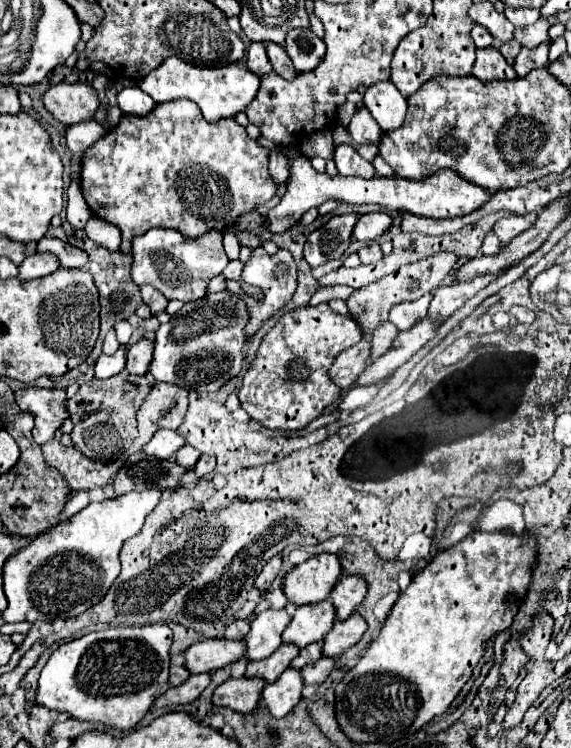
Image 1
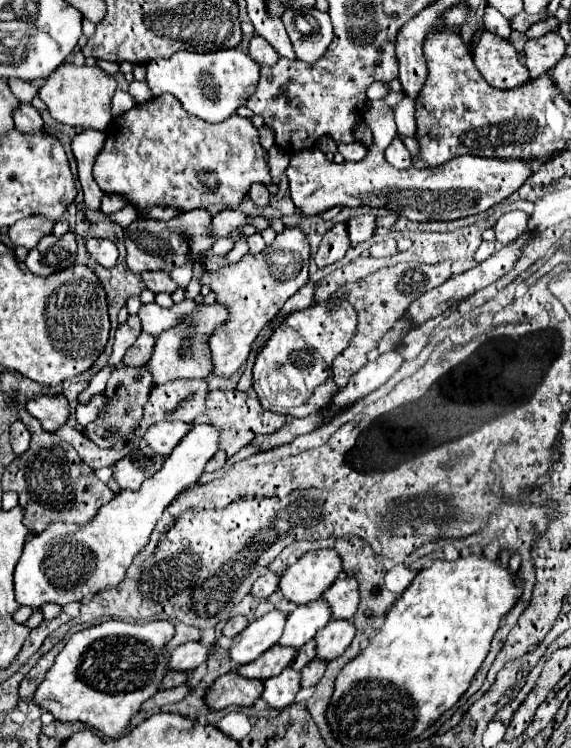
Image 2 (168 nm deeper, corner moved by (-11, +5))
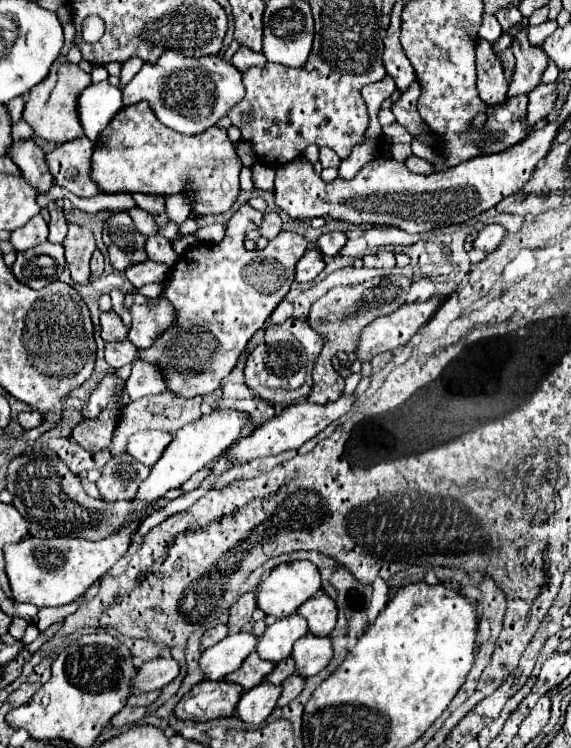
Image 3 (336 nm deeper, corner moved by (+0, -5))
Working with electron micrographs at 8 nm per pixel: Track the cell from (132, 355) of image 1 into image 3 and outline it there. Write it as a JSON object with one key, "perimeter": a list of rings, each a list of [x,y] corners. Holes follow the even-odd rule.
{"perimeter":[[[129,341],[105,343],[105,361],[113,369],[119,369],[127,363],[135,363],[137,361],[137,347],[133,347],[133,343],[129,343]]]}

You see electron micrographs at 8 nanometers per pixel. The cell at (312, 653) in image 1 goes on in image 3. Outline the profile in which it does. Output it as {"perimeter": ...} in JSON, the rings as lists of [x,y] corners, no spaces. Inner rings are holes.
{"perimeter":[[[287,657],[287,659],[283,659],[281,663],[277,663],[277,667],[275,667],[273,673],[267,675],[267,681],[273,683],[273,685],[281,685],[281,683],[283,683],[289,675],[293,675],[293,673],[295,673],[295,663],[293,663],[291,657]]]}

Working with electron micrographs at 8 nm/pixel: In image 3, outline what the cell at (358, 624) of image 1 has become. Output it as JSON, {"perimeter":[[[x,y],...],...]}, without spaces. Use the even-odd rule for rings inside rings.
{"perimeter":[[[309,633],[293,645],[291,657],[295,659],[295,667],[301,677],[313,677],[329,665],[333,657],[333,641],[331,637],[317,637]]]}

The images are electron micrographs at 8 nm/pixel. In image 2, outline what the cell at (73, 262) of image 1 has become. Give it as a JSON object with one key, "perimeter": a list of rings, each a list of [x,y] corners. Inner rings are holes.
{"perimeter":[[[86,239],[86,247],[88,247],[88,253],[106,269],[114,267],[116,265],[116,259],[118,259],[118,249],[114,245],[114,241],[110,239]]]}

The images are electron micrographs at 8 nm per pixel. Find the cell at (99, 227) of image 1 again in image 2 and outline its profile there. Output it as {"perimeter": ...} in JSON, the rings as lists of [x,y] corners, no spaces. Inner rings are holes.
{"perimeter":[[[126,205],[124,209],[120,209],[114,215],[110,215],[110,219],[116,221],[118,225],[126,225],[128,221],[134,221],[136,217],[138,217],[138,213],[136,213],[136,207],[134,205]]]}

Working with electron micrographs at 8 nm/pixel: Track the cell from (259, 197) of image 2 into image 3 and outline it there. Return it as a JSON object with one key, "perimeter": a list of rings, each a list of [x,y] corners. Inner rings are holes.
{"perimeter":[[[243,203],[239,211],[227,223],[227,233],[221,243],[199,243],[191,247],[169,271],[169,287],[165,289],[165,297],[177,311],[177,323],[165,331],[157,343],[145,351],[139,351],[139,357],[149,363],[159,363],[165,373],[167,387],[183,397],[207,395],[221,387],[223,379],[237,365],[239,355],[243,353],[247,341],[253,337],[257,329],[263,327],[265,319],[275,311],[275,307],[285,299],[293,281],[295,281],[295,263],[307,251],[307,241],[291,231],[281,231],[275,239],[269,241],[265,249],[245,251],[243,235],[249,229],[257,229],[263,213],[253,209],[249,203]]]}

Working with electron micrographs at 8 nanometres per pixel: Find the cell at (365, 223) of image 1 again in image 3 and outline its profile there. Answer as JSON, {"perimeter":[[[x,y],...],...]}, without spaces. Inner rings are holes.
{"perimeter":[[[329,231],[317,239],[317,247],[325,257],[335,257],[347,243],[347,235],[343,231]]]}

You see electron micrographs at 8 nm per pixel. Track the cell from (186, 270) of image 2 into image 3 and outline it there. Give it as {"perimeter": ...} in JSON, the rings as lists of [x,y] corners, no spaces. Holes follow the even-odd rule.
{"perimeter":[[[159,299],[157,307],[133,305],[131,319],[129,341],[137,349],[149,349],[157,341],[157,335],[161,335],[165,327],[173,325],[173,307],[169,307],[165,299]]]}

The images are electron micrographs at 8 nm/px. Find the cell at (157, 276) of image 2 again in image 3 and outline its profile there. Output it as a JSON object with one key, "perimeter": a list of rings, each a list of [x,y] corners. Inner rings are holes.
{"perimeter":[[[145,261],[145,263],[139,263],[139,265],[133,265],[125,271],[127,279],[131,281],[131,285],[135,289],[141,289],[143,285],[149,285],[149,283],[161,283],[167,275],[169,267],[163,265],[163,263],[155,263],[155,261]]]}

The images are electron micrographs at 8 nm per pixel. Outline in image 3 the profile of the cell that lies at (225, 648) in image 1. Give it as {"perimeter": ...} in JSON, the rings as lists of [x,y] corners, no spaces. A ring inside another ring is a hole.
{"perimeter":[[[157,657],[139,667],[135,677],[135,691],[163,689],[179,675],[179,663],[173,657]]]}

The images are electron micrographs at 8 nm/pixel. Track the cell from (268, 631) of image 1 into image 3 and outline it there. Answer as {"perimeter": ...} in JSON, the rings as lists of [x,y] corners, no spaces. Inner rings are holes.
{"perimeter":[[[235,633],[227,635],[221,643],[205,649],[201,655],[201,669],[207,679],[223,679],[225,675],[237,671],[241,663],[255,651],[257,637],[253,633]]]}

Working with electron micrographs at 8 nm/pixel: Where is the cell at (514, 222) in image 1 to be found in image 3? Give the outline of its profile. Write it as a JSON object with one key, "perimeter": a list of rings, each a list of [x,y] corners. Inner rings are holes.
{"perimeter":[[[487,225],[487,227],[483,227],[481,231],[479,231],[479,235],[477,235],[477,239],[473,241],[473,247],[475,249],[481,249],[481,251],[485,251],[485,253],[491,253],[491,251],[495,251],[499,245],[501,245],[501,241],[503,241],[503,237],[505,237],[505,227],[501,227],[501,225]]]}

